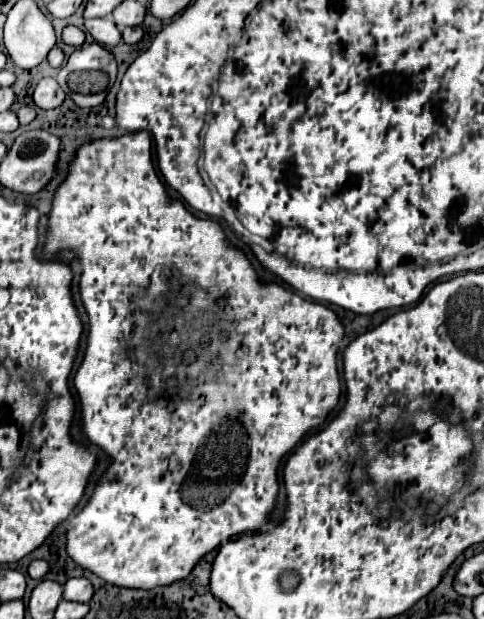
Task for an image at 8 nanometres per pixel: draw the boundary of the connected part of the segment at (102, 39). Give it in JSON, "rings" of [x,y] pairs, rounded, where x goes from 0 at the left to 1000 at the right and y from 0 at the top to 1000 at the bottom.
{"rings":[[[196,29],[196,32],[176,32],[176,48],[196,61],[200,71],[209,74],[242,74],[250,68],[250,52],[238,42],[229,29]]]}

